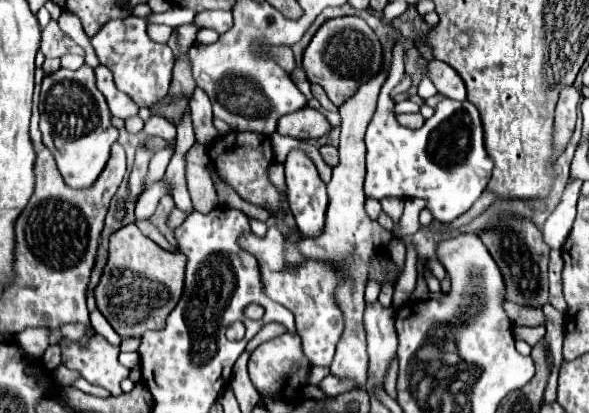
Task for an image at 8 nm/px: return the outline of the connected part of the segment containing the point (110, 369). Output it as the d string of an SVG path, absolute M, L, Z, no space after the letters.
M94 334L88 344L70 342L62 344L62 364L70 370L78 370L82 378L86 378L90 384L102 386L112 396L123 393L121 382L128 378L130 370L124 368L118 362L120 348L114 344L108 344L102 336Z

